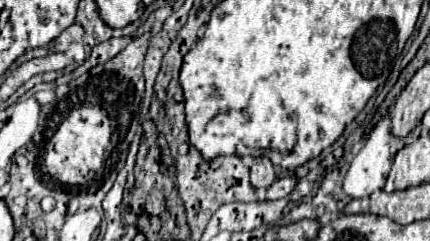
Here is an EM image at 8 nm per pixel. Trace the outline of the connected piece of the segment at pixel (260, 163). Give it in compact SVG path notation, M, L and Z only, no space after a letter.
M261 155L261 157L255 157L253 159L253 165L251 165L251 185L255 189L267 189L271 183L275 181L275 169L273 169L273 163Z

